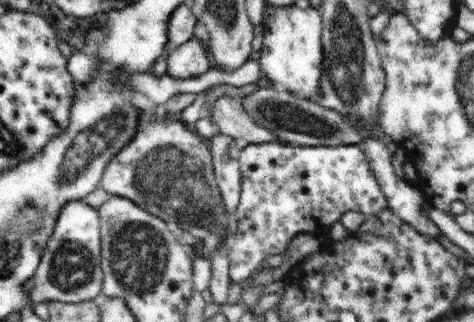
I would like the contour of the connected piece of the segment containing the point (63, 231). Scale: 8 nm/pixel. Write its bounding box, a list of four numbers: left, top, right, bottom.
[33,199,103,303]

